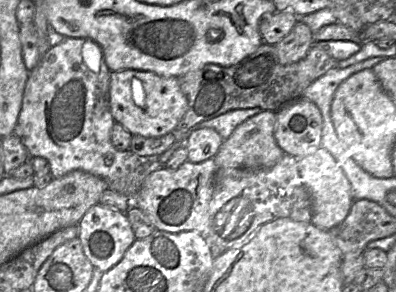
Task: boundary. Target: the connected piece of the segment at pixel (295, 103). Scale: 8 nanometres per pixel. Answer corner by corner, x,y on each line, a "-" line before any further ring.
315,43
307,58
297,65
283,64
276,47
261,45
255,53
236,65
223,67
208,64
196,71
177,77
188,108
176,128
176,137
190,133
199,123
214,119
229,111
259,108
266,112
291,113
309,103
309,88
332,70
341,70
340,63
319,49

